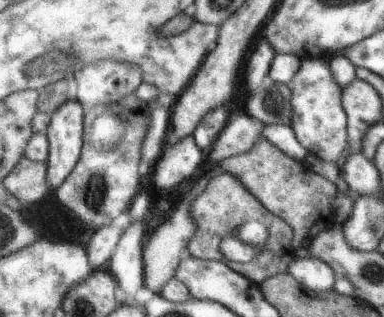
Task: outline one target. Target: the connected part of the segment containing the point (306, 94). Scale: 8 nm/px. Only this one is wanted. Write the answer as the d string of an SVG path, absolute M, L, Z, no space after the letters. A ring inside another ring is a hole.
M302 60L296 76L290 82L292 128L310 153L340 164L340 154L346 146L347 118L341 105L341 88L334 80L329 62L326 60Z

